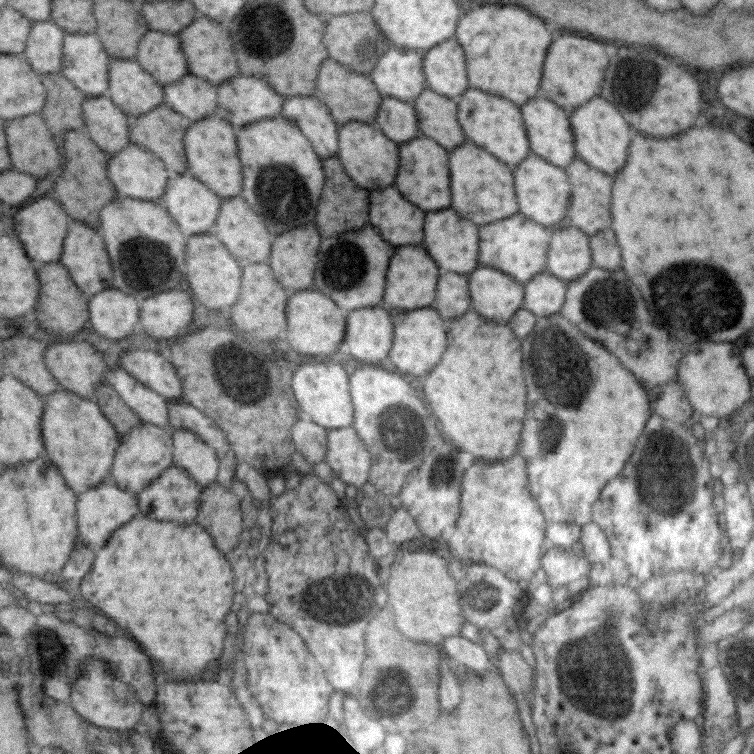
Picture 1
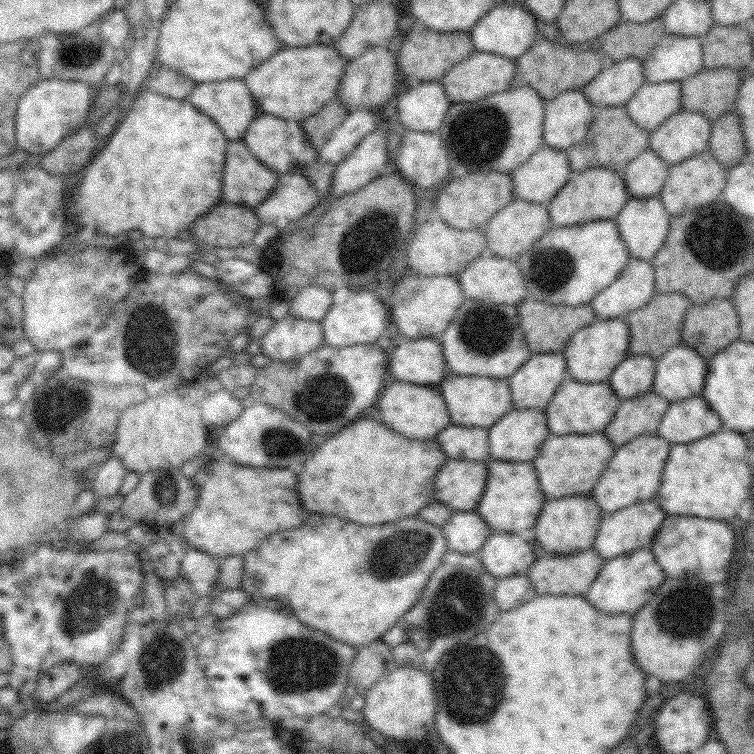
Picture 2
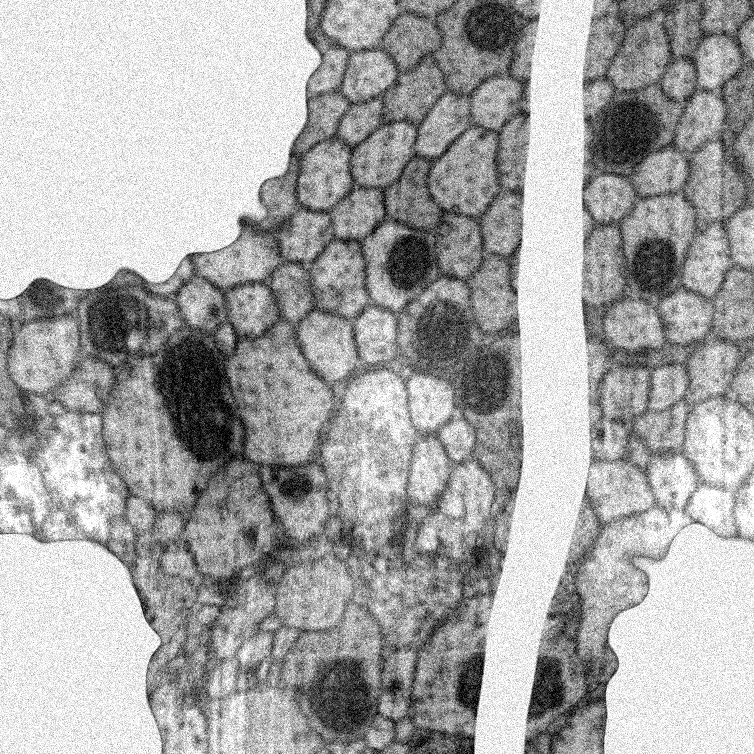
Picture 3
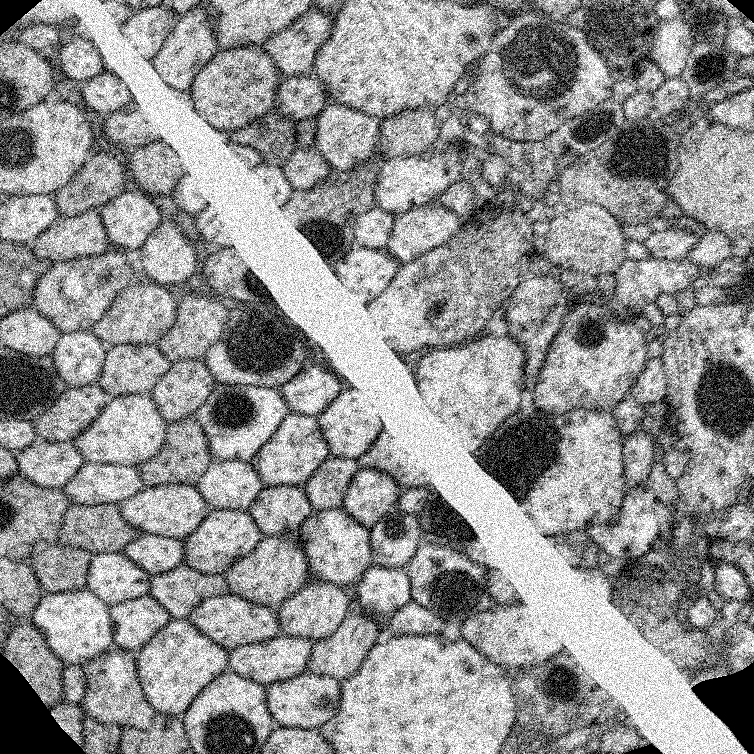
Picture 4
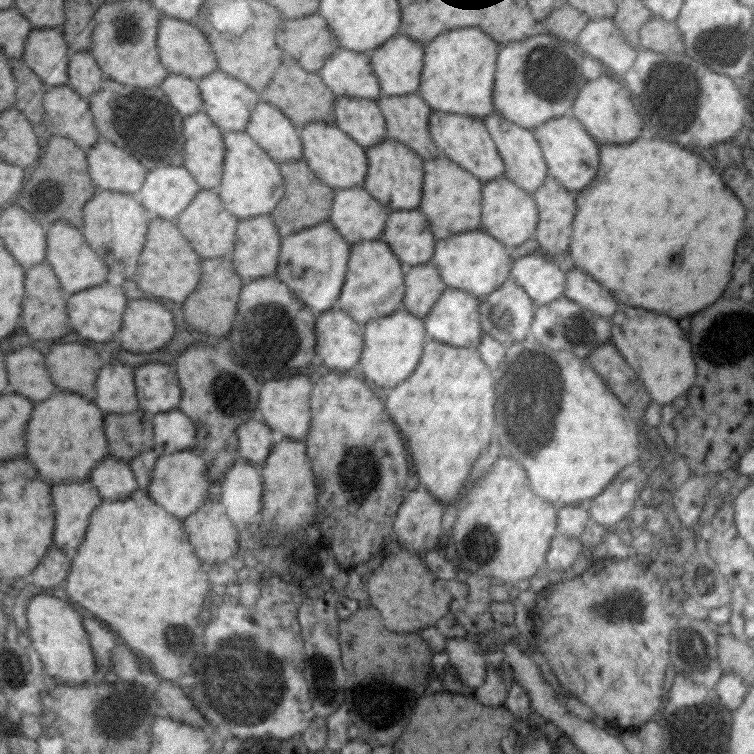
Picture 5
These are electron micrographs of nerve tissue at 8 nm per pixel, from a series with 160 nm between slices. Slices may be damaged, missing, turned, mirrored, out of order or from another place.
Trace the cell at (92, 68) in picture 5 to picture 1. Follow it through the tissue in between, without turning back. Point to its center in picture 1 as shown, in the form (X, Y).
(133, 88)

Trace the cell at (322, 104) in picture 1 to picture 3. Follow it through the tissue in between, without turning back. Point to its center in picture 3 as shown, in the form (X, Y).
(445, 119)

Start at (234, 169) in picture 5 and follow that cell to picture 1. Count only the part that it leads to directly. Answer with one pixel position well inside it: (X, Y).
(284, 178)

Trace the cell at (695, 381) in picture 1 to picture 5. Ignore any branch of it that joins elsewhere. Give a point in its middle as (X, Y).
(654, 345)

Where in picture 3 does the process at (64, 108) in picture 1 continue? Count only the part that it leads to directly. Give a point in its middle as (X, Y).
(737, 91)

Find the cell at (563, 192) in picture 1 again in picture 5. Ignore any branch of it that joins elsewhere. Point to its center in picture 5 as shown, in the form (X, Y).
(509, 213)

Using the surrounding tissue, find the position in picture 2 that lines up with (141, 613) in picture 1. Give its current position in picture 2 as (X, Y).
(127, 155)

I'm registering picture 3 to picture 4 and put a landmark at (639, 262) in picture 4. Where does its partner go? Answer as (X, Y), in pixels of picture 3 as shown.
(264, 618)

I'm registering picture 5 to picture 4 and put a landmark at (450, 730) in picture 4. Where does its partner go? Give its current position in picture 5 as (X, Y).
(694, 242)

